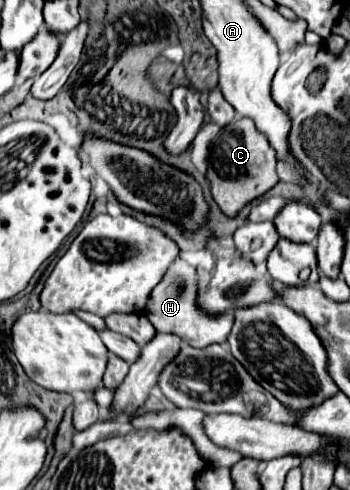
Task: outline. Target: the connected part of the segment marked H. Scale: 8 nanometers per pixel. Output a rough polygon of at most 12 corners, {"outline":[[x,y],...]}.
{"outline":[[176,258],[144,316],[196,348],[226,342],[234,314],[206,314],[196,270]]}

